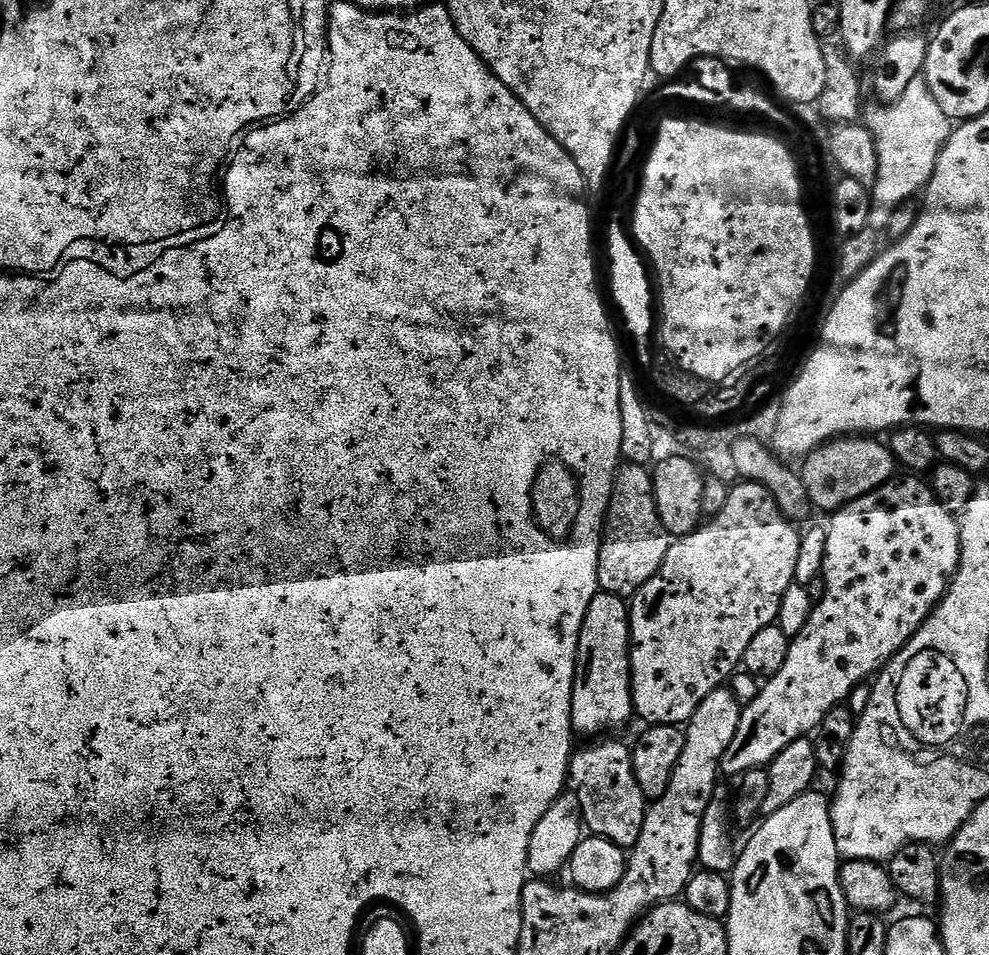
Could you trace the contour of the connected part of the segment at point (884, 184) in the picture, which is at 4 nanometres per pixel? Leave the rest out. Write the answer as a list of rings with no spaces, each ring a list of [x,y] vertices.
[[[923,75],[916,76],[914,82],[910,82],[910,87],[894,102],[889,104],[876,102],[873,105],[873,108],[868,106],[863,109],[862,123],[870,130],[878,150],[878,174],[876,181],[870,185],[872,218],[873,221],[884,222],[890,214],[894,214],[894,210],[898,210],[898,206],[909,203],[927,189],[934,174],[934,166],[938,166],[938,158],[954,131],[954,121],[946,114],[946,110],[942,110],[942,106],[938,106],[934,94],[930,94],[930,86],[925,82]]]

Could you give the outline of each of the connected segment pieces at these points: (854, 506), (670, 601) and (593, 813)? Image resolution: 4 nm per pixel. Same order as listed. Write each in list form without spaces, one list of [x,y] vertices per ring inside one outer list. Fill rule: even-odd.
[[[893,478],[880,488],[874,489],[872,493],[868,493],[864,497],[850,502],[844,508],[831,513],[829,520],[832,521],[827,521],[826,524],[828,537],[826,538],[826,558],[824,559],[822,573],[826,582],[826,594],[822,599],[815,601],[810,614],[810,622],[806,622],[806,626],[802,626],[802,630],[796,636],[791,637],[786,662],[782,662],[782,670],[778,670],[778,674],[767,677],[763,681],[758,698],[754,698],[754,702],[743,705],[738,722],[738,731],[734,733],[734,742],[730,742],[730,750],[726,750],[726,754],[720,763],[720,771],[725,777],[728,775],[739,778],[745,772],[755,768],[767,769],[773,758],[782,754],[782,750],[786,750],[786,746],[790,746],[790,742],[805,739],[809,734],[815,733],[816,727],[822,722],[822,718],[826,714],[830,714],[832,708],[843,705],[847,701],[848,695],[859,684],[875,677],[896,653],[902,651],[904,645],[922,627],[928,615],[936,609],[940,599],[948,591],[952,576],[960,565],[960,526],[957,517],[948,512],[946,506],[942,506],[942,502],[938,502],[938,498],[932,493],[931,487],[925,481],[924,484],[920,481],[923,479],[908,479],[912,480]]]
[[[740,482],[737,485],[737,488],[733,487],[729,491],[726,506],[722,506],[722,514],[701,523],[700,527],[695,528],[690,535],[673,539],[669,543],[666,558],[662,562],[658,574],[654,574],[654,578],[650,578],[650,582],[646,582],[646,586],[642,586],[642,590],[638,590],[636,595],[631,597],[632,707],[635,715],[637,717],[641,716],[645,720],[643,722],[645,725],[687,725],[688,719],[694,714],[694,710],[698,710],[702,698],[706,698],[706,694],[710,694],[716,688],[721,687],[741,667],[746,654],[746,646],[750,646],[754,634],[758,634],[758,630],[776,623],[776,615],[778,614],[778,606],[782,602],[782,594],[786,594],[786,590],[794,582],[794,566],[798,566],[798,546],[801,537],[797,525],[784,517],[782,510],[774,502],[770,490],[766,490],[766,486],[751,482]]]
[[[612,738],[597,739],[589,743],[592,744],[589,748],[577,747],[573,751],[567,787],[574,798],[578,798],[578,806],[582,806],[585,829],[593,836],[601,836],[619,848],[630,850],[642,834],[650,802],[642,794],[638,778],[634,778],[631,747],[620,740],[608,739]]]

